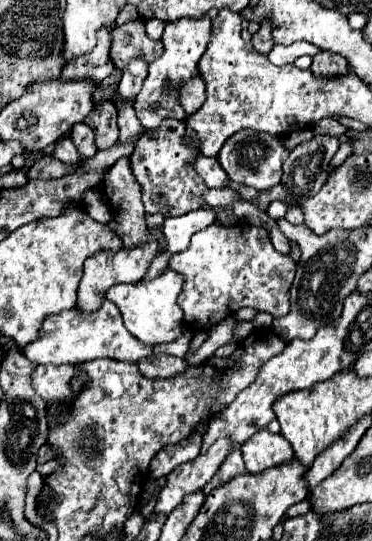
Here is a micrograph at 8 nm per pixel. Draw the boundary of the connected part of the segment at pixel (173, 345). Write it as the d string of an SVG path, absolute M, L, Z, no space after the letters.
M185 329L179 338L168 344L159 344L153 348L155 354L169 354L171 356L176 356L184 358L191 339L194 336L194 332L190 329Z

